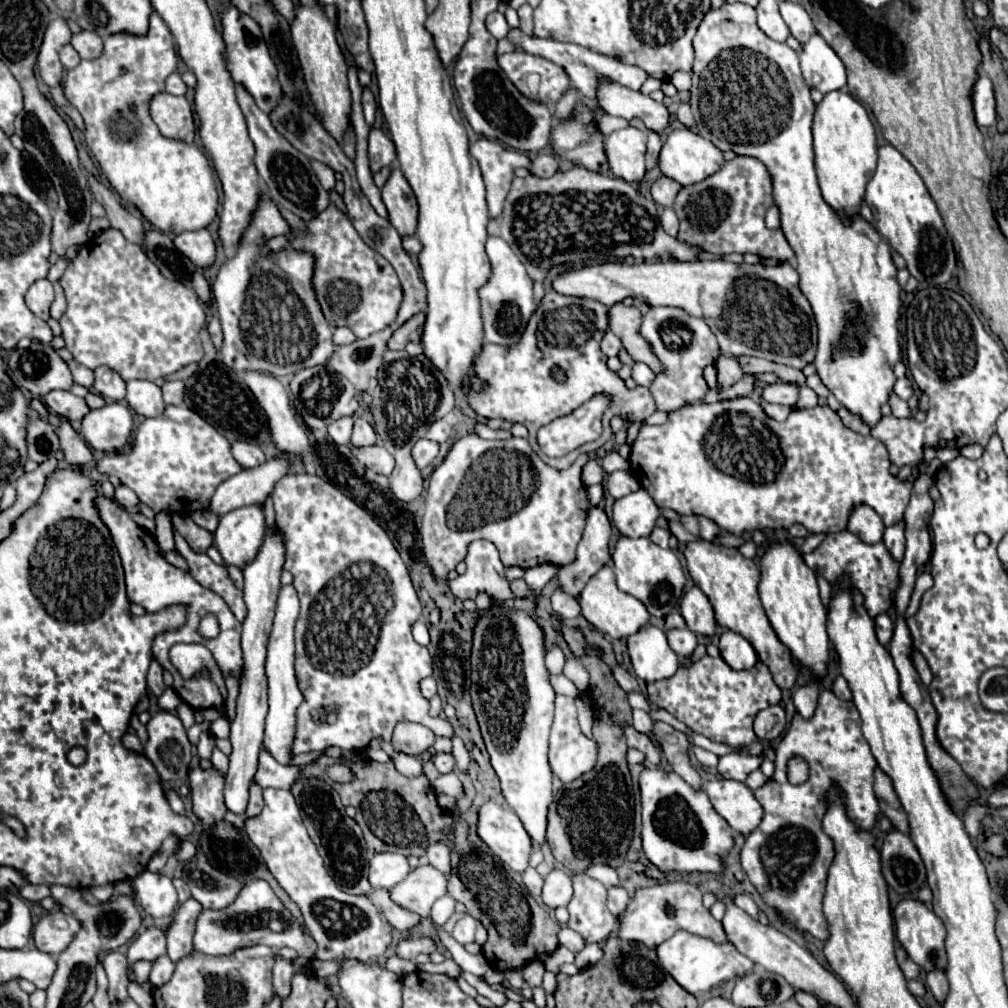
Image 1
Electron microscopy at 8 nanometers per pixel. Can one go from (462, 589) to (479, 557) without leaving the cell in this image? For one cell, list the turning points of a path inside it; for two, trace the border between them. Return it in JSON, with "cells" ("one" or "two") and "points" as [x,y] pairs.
{"cells":"one","points":[[471,573]]}

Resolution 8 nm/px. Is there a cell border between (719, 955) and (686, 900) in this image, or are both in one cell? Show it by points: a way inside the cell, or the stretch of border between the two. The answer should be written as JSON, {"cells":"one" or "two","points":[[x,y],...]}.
{"cells":"two","points":[[665,942],[678,930],[685,930],[690,934],[695,934],[697,937],[709,938],[716,942],[717,945],[730,944]]}

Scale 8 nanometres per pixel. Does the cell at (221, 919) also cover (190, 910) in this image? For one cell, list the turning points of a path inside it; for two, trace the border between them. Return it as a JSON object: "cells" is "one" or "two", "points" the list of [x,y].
{"cells":"two","points":[[194,949],[193,937],[195,927],[198,918],[200,917],[200,914],[203,912],[203,909]]}

